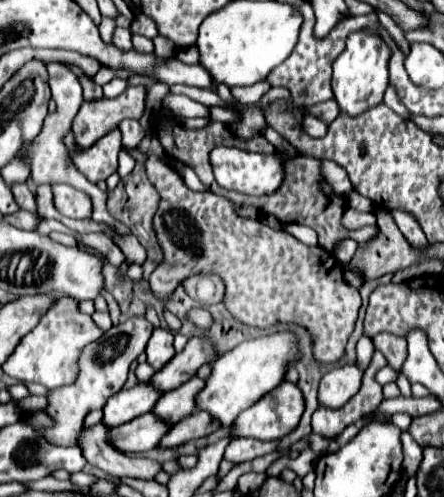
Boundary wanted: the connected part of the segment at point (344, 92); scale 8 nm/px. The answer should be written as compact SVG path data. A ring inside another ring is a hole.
M369 31L351 35L351 41L347 41L347 49L333 63L331 87L341 113L349 117L361 115L383 101L383 93L389 85L387 61L389 61L389 47L381 39L377 39L377 35L371 35ZM355 39L361 39L361 41L355 41Z

